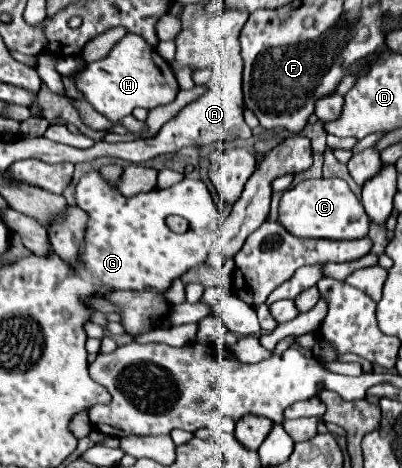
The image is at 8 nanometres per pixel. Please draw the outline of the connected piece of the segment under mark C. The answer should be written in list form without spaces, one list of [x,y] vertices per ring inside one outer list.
[[[311,178],[283,192],[279,202],[279,220],[295,238],[323,238],[323,240],[359,240],[369,232],[370,219],[363,204],[341,178]]]

